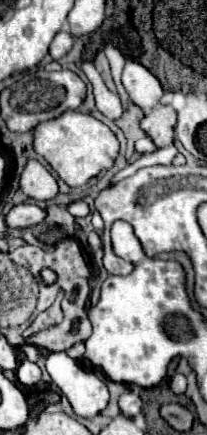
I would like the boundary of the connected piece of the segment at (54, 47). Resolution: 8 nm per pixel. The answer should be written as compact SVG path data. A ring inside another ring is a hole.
M60 31L50 45L50 55L58 61L70 51L70 47L72 47L72 35L68 31Z

